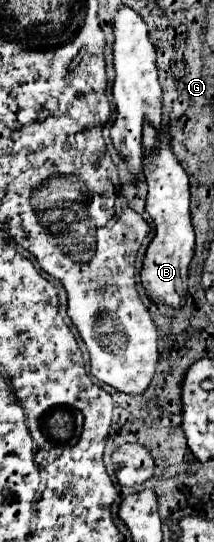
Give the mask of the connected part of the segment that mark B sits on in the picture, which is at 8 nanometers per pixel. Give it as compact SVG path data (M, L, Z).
M161 124L161 130L145 126L143 142L145 142L143 174L149 184L147 214L155 224L155 238L147 250L141 282L153 300L165 302L169 306L181 306L187 298L187 270L195 246L195 234L189 218L189 178L171 150L171 134L167 124Z

